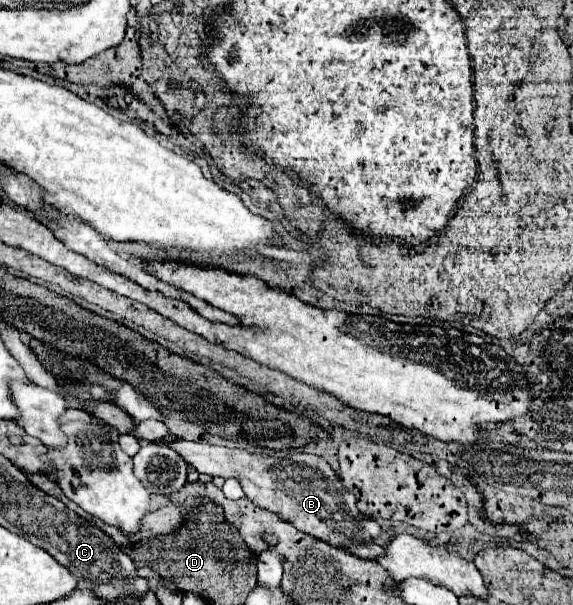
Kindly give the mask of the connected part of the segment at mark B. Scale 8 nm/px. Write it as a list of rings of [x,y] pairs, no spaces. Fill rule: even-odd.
[[[176,439],[176,441],[172,441],[172,443],[168,443],[168,447],[172,447],[188,465],[192,465],[198,473],[206,473],[206,475],[212,475],[212,477],[224,477],[224,479],[228,479],[228,477],[236,477],[236,479],[240,479],[240,483],[242,483],[242,489],[244,489],[244,493],[246,493],[246,497],[252,501],[252,503],[256,503],[258,507],[264,507],[264,509],[270,509],[272,513],[278,513],[280,517],[284,517],[286,521],[290,521],[296,529],[300,529],[300,531],[304,531],[304,533],[308,533],[308,535],[314,535],[314,537],[318,537],[318,539],[322,539],[322,541],[326,541],[326,543],[330,543],[330,545],[336,545],[336,547],[344,547],[344,545],[358,545],[358,543],[362,543],[362,541],[368,541],[368,539],[362,539],[364,535],[372,535],[372,537],[376,537],[376,535],[380,535],[380,525],[376,523],[376,521],[370,521],[370,519],[366,519],[358,509],[356,509],[356,499],[354,499],[354,495],[352,493],[348,493],[346,489],[344,489],[344,485],[342,485],[342,481],[340,481],[340,477],[332,471],[332,467],[322,459],[322,457],[318,457],[318,455],[306,455],[306,453],[294,453],[294,451],[290,451],[290,453],[284,453],[284,455],[252,455],[252,453],[246,453],[246,451],[242,451],[242,449],[228,449],[228,447],[218,447],[218,445],[204,445],[204,443],[194,443],[194,441],[186,441],[186,439]]]

